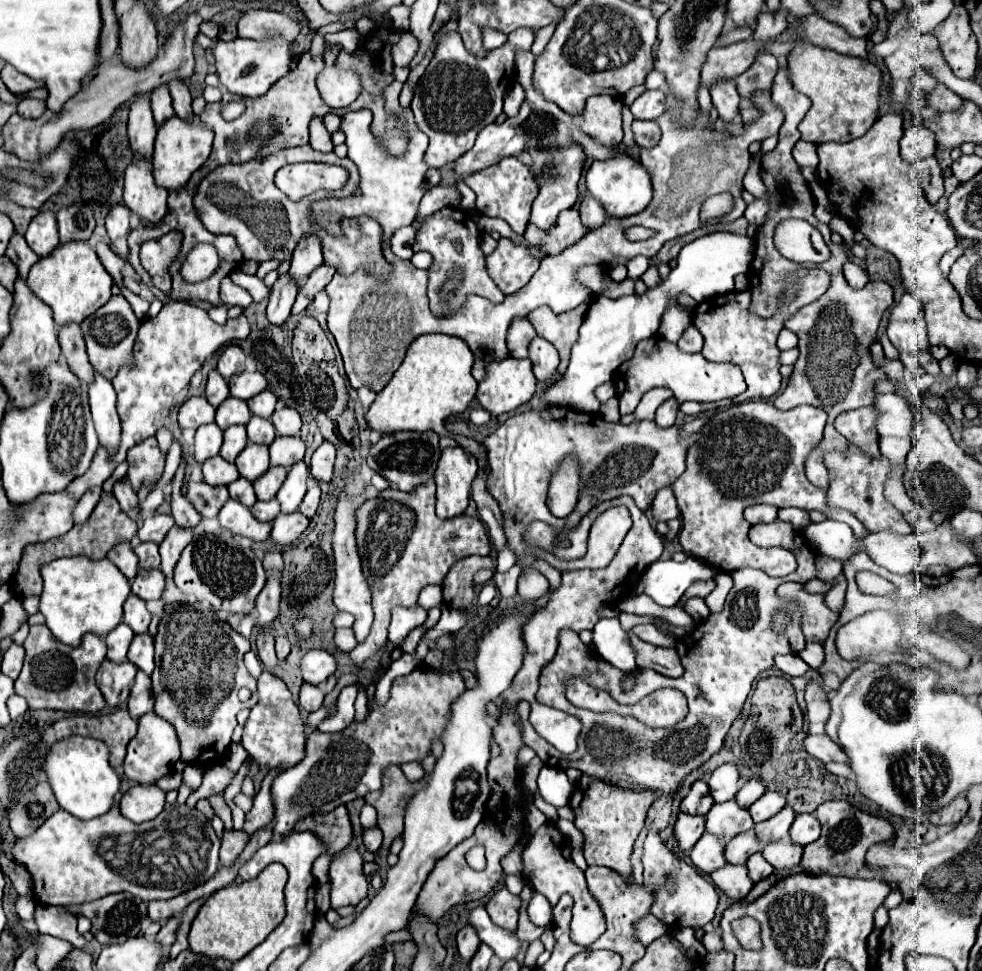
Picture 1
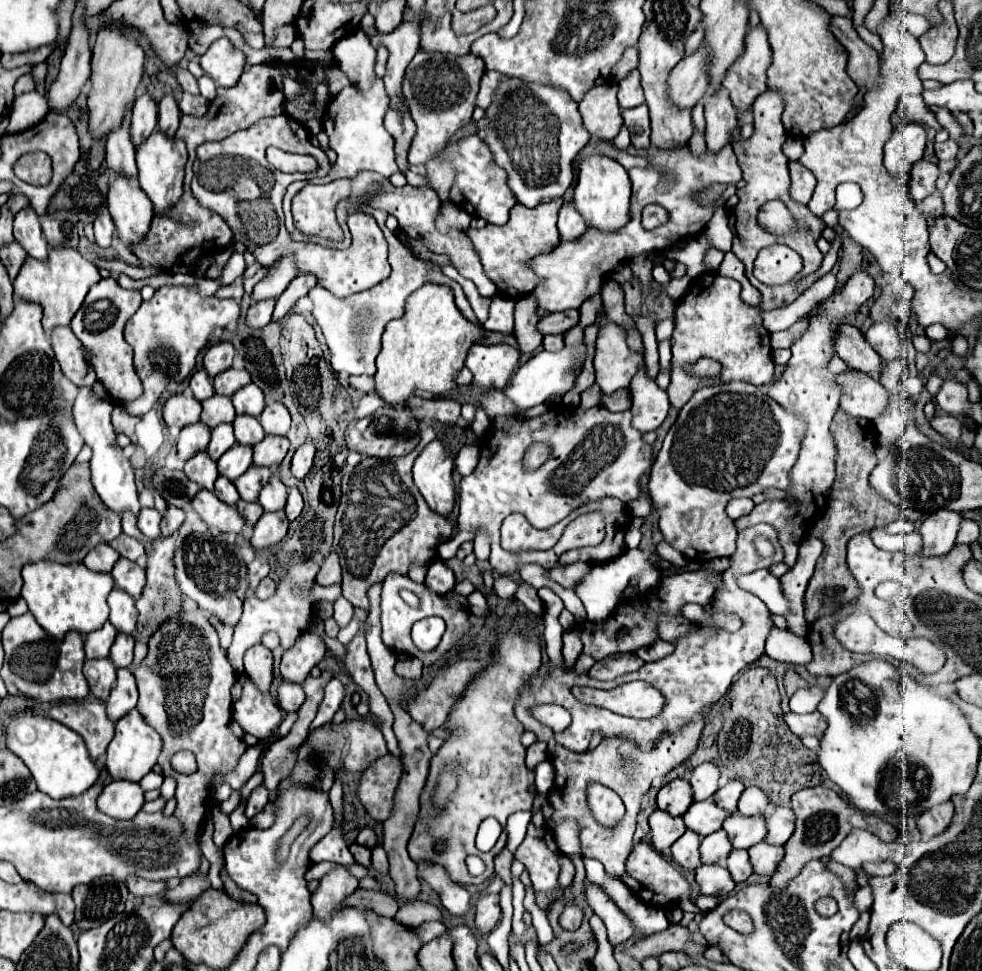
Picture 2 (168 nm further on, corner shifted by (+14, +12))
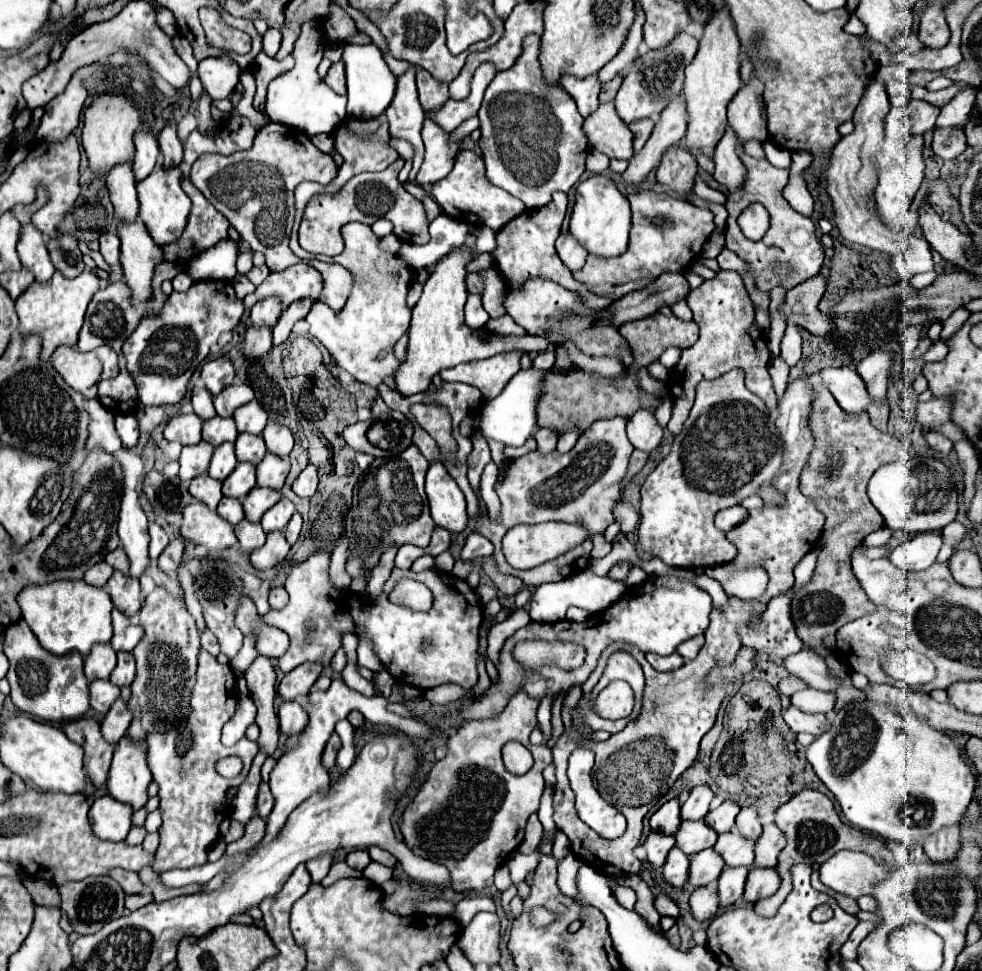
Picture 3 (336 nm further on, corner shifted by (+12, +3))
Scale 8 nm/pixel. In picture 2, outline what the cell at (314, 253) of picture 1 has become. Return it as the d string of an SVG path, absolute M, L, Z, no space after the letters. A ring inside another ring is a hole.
M292 257L282 259L274 267L270 267L268 275L260 283L256 283L256 287L252 291L252 301L258 303L258 301L264 301L264 299L280 297L296 275L298 275L298 269L294 265L294 259Z

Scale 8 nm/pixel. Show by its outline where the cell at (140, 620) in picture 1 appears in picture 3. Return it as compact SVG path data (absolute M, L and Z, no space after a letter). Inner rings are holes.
M118 608L112 610L112 626L114 626L114 636L110 640L112 648L116 652L124 650L124 652L132 652L134 646L142 640L144 630L140 628L140 624L136 624L134 620L130 620L126 614L122 614Z

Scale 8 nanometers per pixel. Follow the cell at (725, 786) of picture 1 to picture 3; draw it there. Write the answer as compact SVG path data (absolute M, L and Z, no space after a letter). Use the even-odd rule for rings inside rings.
M708 784L694 786L690 790L688 800L682 804L682 820L700 820L708 814L710 802L714 798L714 792Z

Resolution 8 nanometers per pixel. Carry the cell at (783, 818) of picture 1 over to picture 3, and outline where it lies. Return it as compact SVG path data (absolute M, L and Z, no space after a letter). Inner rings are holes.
M732 830L720 834L714 848L724 858L726 866L750 866L754 862L754 846L754 840Z

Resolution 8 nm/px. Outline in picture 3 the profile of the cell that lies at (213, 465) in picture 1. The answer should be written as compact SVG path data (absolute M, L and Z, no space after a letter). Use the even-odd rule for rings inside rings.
M202 474L202 476L196 476L196 478L190 482L190 494L192 494L196 500L208 504L208 508L216 510L220 498L222 498L220 486L222 486L220 480L214 480L214 478L210 478L208 474Z

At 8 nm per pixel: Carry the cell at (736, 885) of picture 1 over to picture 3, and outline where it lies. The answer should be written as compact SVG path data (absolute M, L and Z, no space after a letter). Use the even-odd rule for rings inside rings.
M706 886L696 888L696 892L692 892L690 896L690 908L696 920L706 922L712 920L720 908L720 900L718 900L718 892L708 890Z

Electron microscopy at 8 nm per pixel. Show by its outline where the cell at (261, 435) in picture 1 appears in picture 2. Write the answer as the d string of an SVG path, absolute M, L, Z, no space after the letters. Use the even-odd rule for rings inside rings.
M238 415L234 419L234 435L236 435L236 441L242 445L256 445L266 437L258 419L250 415Z

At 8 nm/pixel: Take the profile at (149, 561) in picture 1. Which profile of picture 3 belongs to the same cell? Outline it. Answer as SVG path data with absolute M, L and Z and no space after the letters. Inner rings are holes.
M118 546L114 552L110 552L104 560L106 560L108 564L112 564L116 570L120 570L120 572L128 574L130 562L128 562L128 556L126 556L126 552L124 552L124 548L122 548L122 546Z

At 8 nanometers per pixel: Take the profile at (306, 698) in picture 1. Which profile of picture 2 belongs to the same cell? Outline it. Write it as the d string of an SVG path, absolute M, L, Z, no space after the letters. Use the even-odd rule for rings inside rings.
M284 681L278 687L278 707L286 713L294 713L300 709L300 705L304 703L304 689L298 683L290 683Z

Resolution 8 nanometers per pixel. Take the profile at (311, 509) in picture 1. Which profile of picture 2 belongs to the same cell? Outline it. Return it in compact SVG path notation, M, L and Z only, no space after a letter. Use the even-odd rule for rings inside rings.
M296 487L288 491L288 503L286 503L284 511L286 511L288 521L294 521L300 515L300 511L302 511L302 495L300 495L300 491Z

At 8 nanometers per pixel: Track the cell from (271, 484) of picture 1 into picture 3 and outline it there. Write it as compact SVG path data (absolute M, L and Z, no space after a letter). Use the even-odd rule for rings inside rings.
M262 486L252 488L252 492L248 492L248 496L242 500L246 518L252 522L258 522L262 518L262 514L268 508L272 508L280 498L282 498L282 494L274 488L262 488Z

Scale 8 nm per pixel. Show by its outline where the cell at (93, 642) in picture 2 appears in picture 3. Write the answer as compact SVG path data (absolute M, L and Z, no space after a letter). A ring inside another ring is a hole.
M94 644L90 654L84 656L84 672L92 682L96 678L108 678L116 666L116 652L110 644Z

